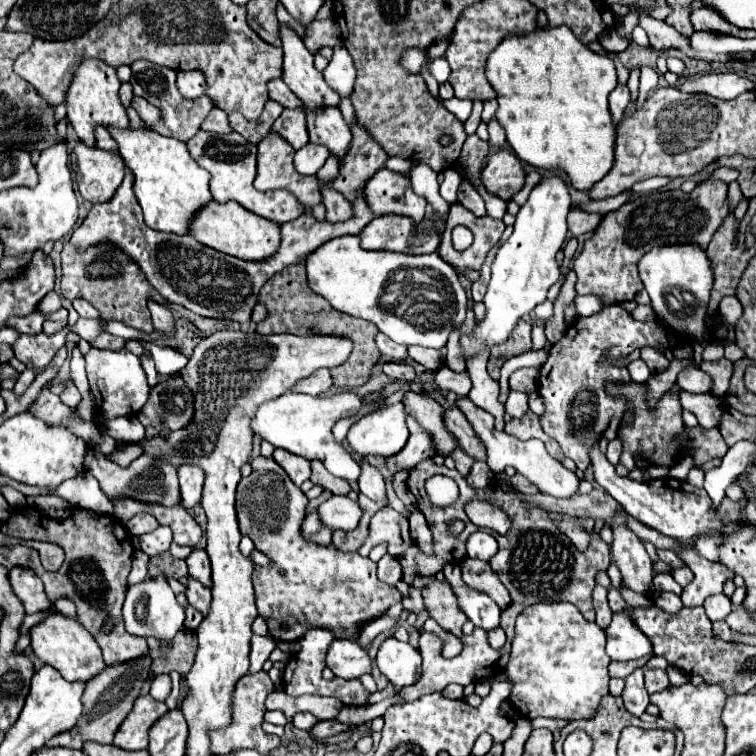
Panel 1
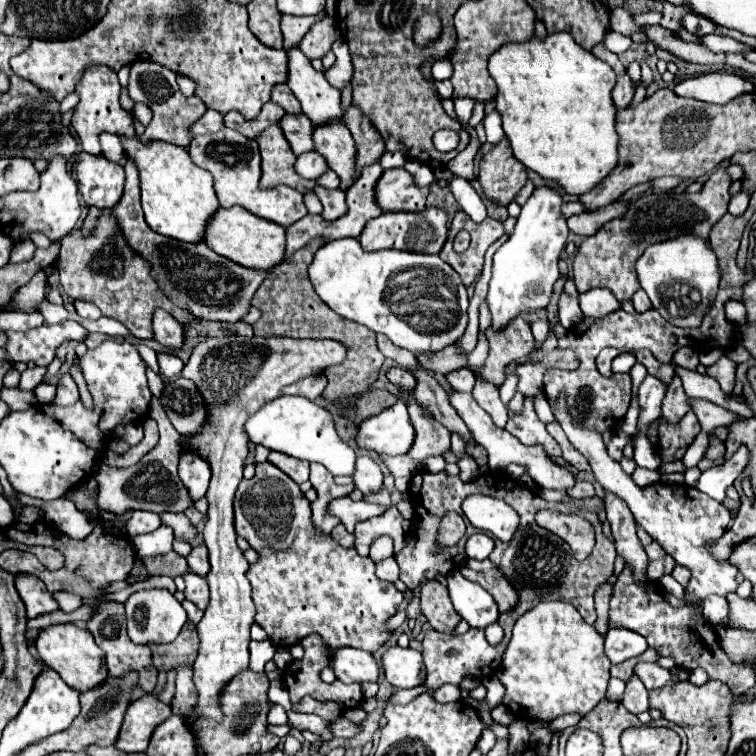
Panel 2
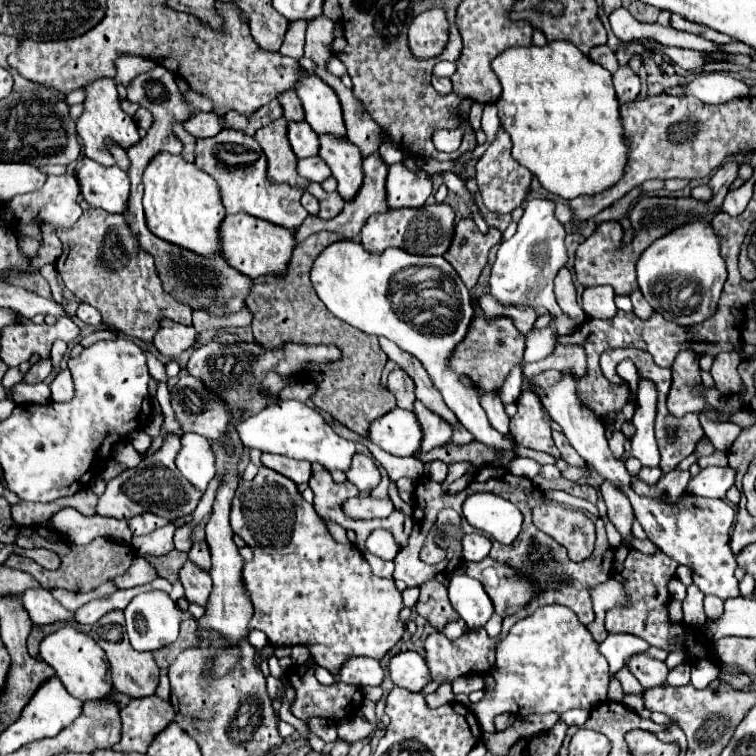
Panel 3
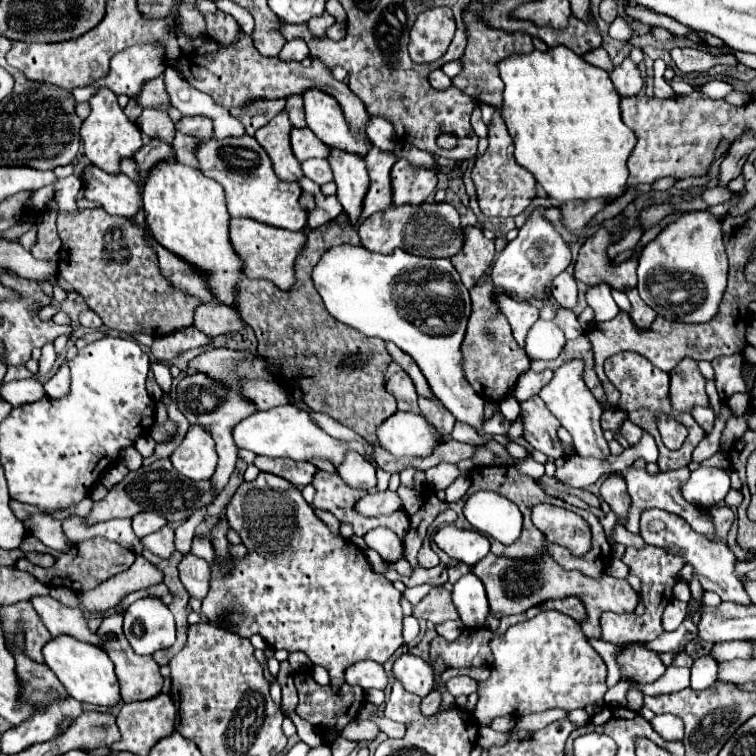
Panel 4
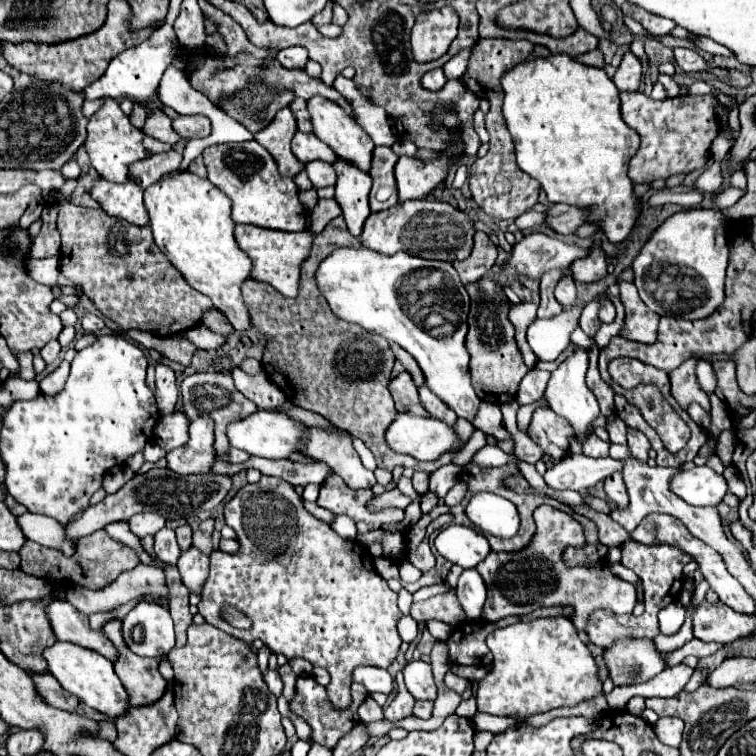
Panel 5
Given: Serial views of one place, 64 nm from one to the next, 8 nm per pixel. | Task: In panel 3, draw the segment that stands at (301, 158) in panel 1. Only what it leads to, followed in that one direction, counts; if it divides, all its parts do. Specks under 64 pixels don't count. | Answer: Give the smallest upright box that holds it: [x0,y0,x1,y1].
[298,156,330,182]

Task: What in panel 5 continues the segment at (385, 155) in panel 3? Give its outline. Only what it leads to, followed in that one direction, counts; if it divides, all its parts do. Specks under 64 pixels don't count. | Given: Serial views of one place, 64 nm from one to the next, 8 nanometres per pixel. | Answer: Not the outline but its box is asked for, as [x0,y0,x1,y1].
[334,74,396,146]

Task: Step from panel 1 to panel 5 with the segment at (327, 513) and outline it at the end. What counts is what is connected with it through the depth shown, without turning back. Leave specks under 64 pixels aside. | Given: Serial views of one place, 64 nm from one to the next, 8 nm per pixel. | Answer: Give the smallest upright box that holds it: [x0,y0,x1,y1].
[366,488,412,512]

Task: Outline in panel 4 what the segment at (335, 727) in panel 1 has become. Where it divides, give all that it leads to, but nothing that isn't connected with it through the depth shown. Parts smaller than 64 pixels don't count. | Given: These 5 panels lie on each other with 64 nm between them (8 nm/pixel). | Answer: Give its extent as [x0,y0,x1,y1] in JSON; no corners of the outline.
[342,720,380,744]

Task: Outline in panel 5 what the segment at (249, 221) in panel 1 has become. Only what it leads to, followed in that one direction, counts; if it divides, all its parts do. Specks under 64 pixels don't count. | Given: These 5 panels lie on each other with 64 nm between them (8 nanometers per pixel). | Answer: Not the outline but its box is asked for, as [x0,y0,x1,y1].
[234,224,312,298]

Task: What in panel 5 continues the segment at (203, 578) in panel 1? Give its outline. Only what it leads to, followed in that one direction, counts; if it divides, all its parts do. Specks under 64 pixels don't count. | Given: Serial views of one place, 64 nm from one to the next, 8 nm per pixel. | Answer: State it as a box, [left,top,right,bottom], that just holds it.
[194,518,212,556]

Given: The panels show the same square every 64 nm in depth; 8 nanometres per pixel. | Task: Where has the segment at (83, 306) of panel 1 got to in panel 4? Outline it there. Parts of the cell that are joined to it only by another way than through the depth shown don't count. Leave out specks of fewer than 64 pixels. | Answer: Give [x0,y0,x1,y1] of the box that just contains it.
[80,310,102,328]

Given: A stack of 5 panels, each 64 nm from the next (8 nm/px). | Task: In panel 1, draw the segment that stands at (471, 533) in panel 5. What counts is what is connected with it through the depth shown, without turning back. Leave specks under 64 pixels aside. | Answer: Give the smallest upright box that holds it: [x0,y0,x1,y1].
[468,530,498,560]

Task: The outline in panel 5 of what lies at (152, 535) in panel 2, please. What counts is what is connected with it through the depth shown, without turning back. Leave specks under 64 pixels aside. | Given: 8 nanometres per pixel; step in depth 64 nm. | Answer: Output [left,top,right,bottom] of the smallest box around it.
[154,528,180,564]

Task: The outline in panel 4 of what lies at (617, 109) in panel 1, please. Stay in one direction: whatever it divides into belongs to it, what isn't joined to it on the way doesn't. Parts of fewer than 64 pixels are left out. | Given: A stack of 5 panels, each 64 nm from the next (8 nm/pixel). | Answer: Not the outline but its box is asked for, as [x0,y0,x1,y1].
[610,58,644,98]

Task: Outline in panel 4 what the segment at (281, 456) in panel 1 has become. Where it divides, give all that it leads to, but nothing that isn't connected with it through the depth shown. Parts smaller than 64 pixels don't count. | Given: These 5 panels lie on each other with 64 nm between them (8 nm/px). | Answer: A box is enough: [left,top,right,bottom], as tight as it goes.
[254,456,316,486]

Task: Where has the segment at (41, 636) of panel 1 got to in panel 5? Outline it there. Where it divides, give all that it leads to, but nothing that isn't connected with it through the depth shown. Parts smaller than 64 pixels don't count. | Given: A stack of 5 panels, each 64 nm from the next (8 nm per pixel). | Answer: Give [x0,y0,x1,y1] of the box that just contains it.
[44,642,128,718]

